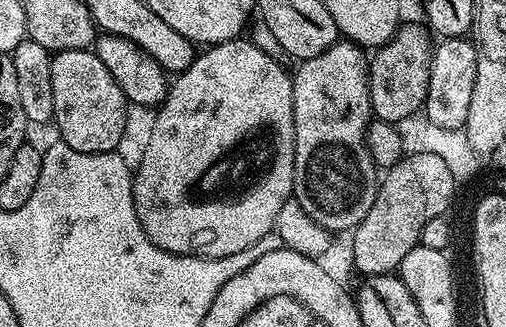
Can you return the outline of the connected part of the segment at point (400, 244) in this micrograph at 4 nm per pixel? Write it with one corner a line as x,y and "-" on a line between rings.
436,150
406,154
393,168
386,170
380,178
379,189
374,197
369,214
354,230
353,257
355,271
362,276
386,276
398,267
405,257
419,242
425,223
444,216
455,193
457,180
452,175
447,159

